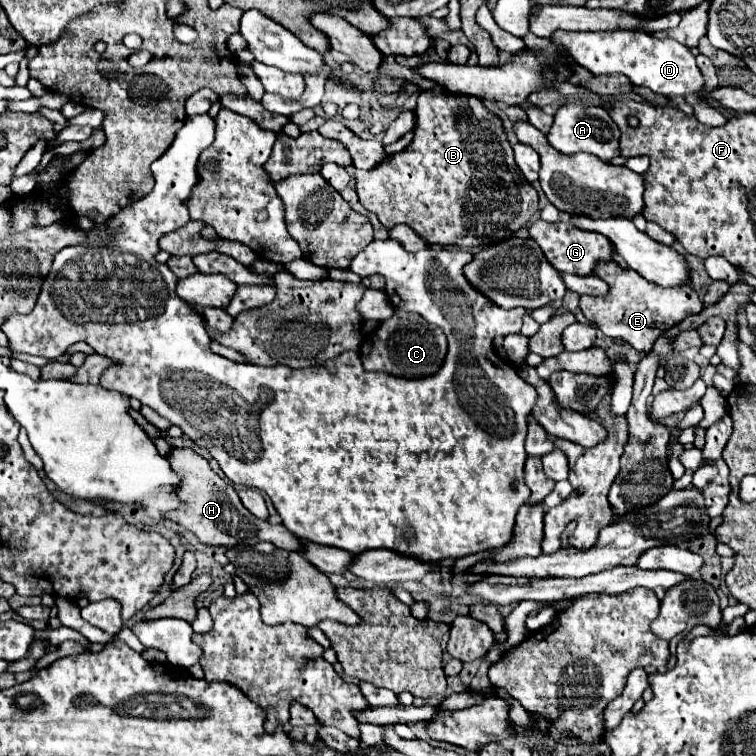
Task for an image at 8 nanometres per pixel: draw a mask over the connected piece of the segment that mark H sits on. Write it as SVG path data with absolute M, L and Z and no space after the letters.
M171 447L167 459L171 469L179 475L177 495L181 501L181 507L169 513L167 517L193 531L203 543L231 547L237 543L255 545L259 541L269 541L287 551L301 551L301 541L295 535L291 535L283 525L271 525L269 521L251 517L251 513L243 509L237 491L209 467L209 461L205 457L195 453L191 447Z

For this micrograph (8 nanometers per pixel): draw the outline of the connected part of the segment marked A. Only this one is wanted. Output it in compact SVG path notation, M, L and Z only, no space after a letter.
M565 103L557 109L553 115L553 125L547 133L547 141L553 149L565 155L573 153L591 153L599 157L601 161L609 161L619 155L619 127L613 123L609 113L601 105L591 105L591 103Z

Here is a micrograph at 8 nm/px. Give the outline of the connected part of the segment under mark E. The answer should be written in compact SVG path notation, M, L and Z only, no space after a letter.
M617 259L611 261L599 261L595 265L595 275L601 277L609 285L609 293L605 297L593 297L583 295L579 301L579 307L583 315L595 323L603 335L607 337L623 337L633 349L641 353L651 353L653 343L657 337L663 335L673 325L679 325L689 315L697 315L703 309L703 303L699 295L693 289L691 279L681 283L679 287L659 287L655 283L649 283L633 269L627 269L617 263Z

